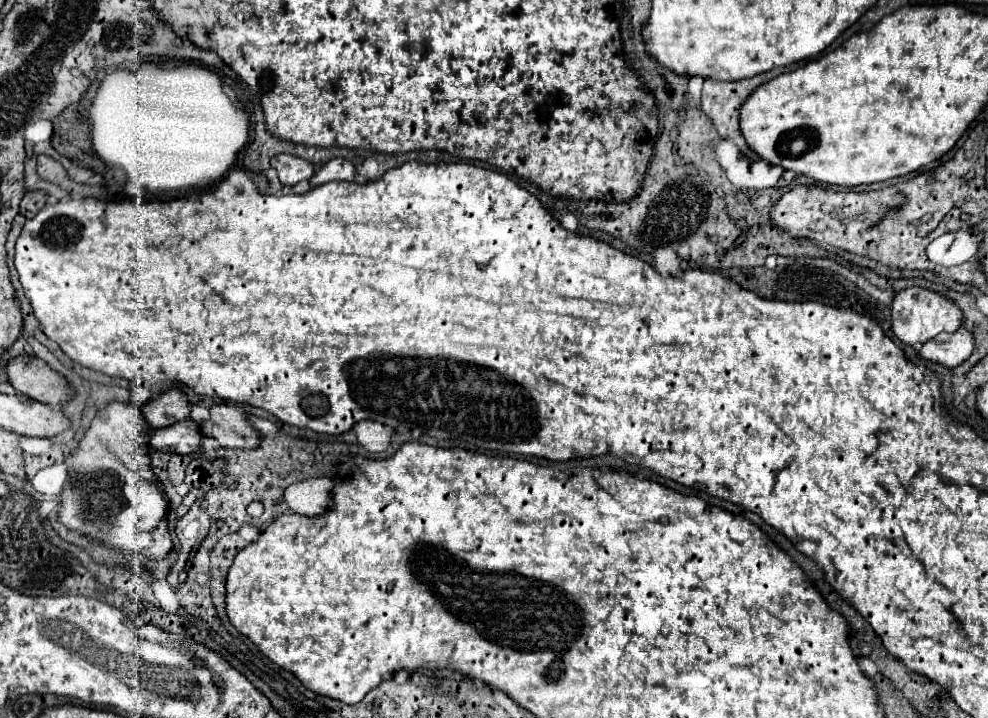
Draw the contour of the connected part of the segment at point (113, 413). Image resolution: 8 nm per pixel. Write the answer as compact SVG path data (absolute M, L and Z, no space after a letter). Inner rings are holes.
M170 389L162 393L158 399L148 401L142 409L138 409L132 403L122 401L110 401L104 409L98 409L96 417L92 419L90 429L84 433L78 449L74 455L70 455L70 483L62 491L62 509L60 509L60 521L68 529L76 529L92 539L98 539L102 543L108 543L112 547L118 547L128 553L144 553L150 559L162 559L172 549L170 533L156 531L152 533L160 521L166 517L166 497L162 493L162 485L150 471L150 457L148 457L148 437L146 437L146 425L144 419L150 423L150 427L168 427L182 419L188 419L190 415L190 401L186 393L180 389Z

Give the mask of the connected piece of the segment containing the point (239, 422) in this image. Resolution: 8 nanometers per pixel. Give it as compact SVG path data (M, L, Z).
M214 405L210 419L200 423L202 435L214 437L222 447L252 449L258 447L260 433L248 423L246 413L234 405Z

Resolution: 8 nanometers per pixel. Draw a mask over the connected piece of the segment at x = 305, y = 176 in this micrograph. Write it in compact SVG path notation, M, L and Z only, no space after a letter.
M278 155L272 159L272 167L278 171L278 179L286 187L294 187L300 181L308 181L314 173L314 165L294 157L294 155Z

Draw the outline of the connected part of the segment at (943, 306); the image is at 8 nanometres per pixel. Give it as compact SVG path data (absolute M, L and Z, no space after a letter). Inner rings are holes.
M910 287L910 289L896 293L890 311L892 311L892 331L894 331L894 335L904 345L910 345L910 347L916 347L918 343L922 345L922 343L934 339L942 331L952 333L962 323L962 313L952 301L948 301L946 297L942 297L934 291L920 289L920 287Z

